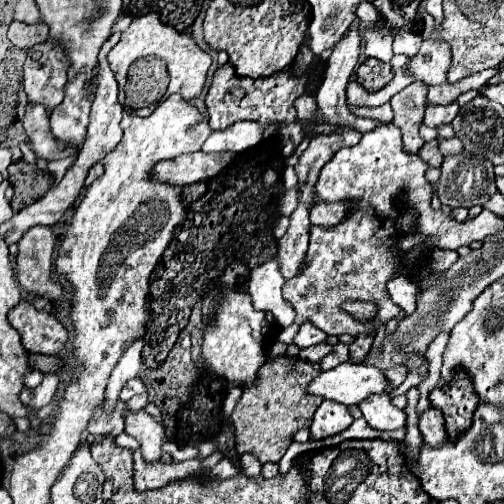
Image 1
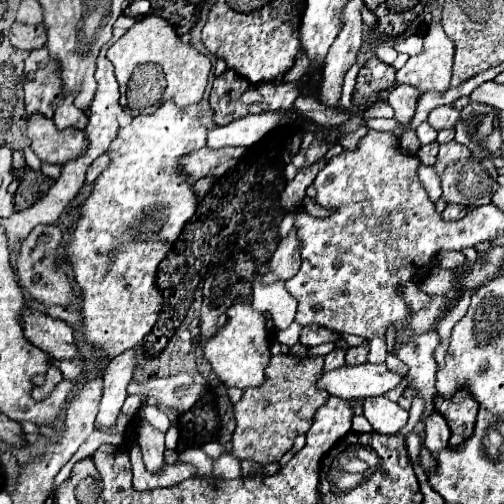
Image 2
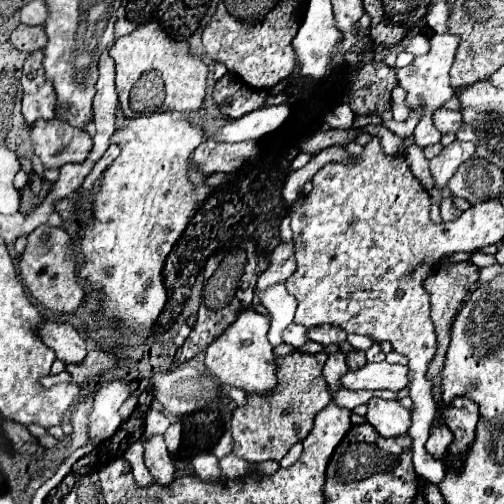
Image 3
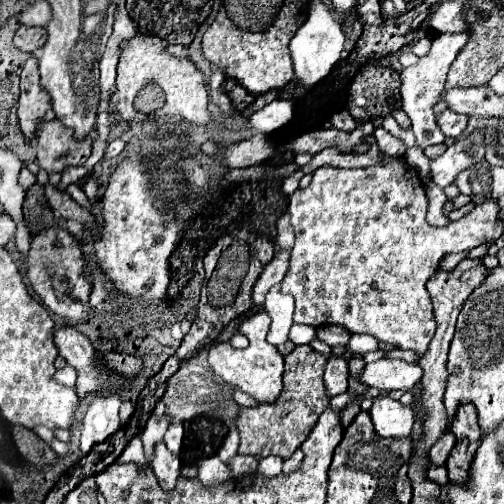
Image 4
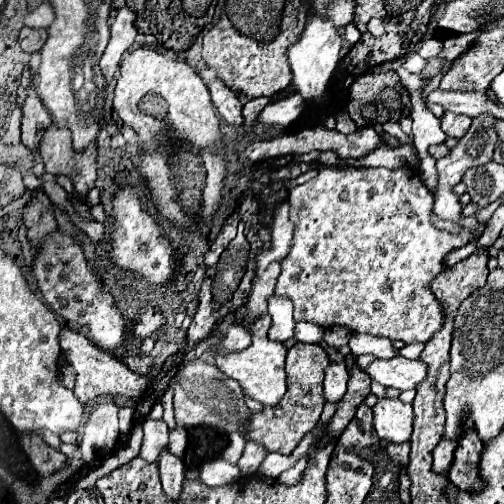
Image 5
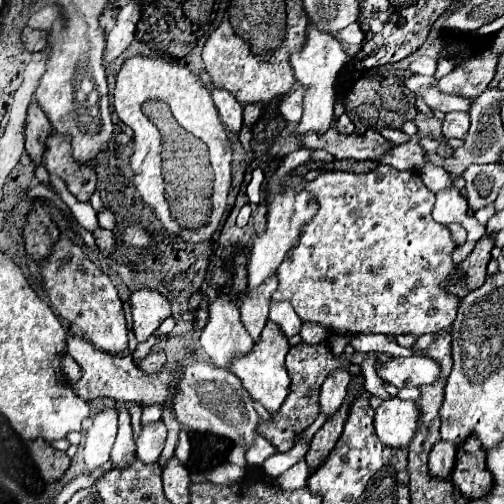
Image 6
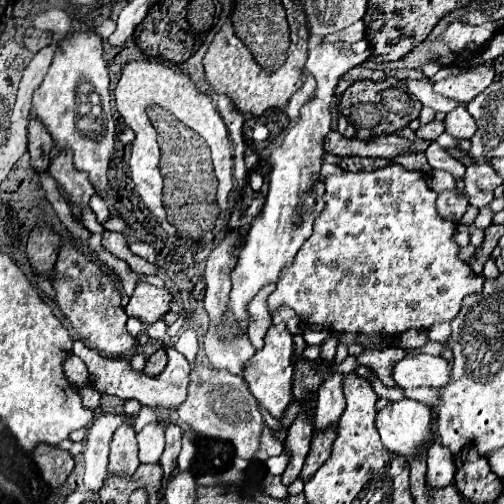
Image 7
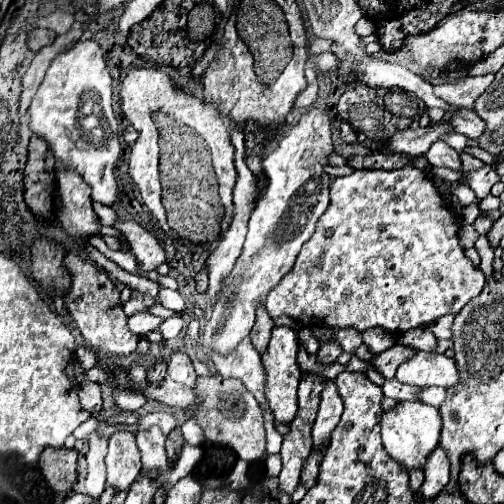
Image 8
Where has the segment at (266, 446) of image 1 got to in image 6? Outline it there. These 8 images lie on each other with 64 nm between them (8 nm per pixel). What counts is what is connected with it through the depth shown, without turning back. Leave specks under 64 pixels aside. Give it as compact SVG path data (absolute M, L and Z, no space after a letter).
M300 342L298 346L292 346L288 356L286 356L286 370L288 370L288 376L290 376L290 392L284 400L284 404L280 406L278 412L272 414L270 420L260 420L258 422L258 434L264 436L270 444L276 446L278 452L288 452L294 442L296 442L296 436L300 436L314 420L316 416L320 414L320 387L324 378L328 376L328 372L336 370L344 366L342 360L336 360L334 354L324 346L324 344L304 344Z

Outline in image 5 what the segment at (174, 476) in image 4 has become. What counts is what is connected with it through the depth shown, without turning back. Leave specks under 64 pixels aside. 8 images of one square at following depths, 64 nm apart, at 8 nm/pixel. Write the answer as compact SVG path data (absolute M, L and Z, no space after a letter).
M164 448L158 456L158 472L160 472L160 482L162 482L166 496L172 500L178 500L182 492L182 482L184 482L182 460Z

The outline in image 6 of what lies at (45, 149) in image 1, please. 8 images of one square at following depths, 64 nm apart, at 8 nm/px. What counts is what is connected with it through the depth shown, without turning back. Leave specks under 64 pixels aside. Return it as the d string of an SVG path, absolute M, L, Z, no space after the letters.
M52 132L48 136L48 146L44 152L44 164L50 174L58 174L68 190L82 202L86 202L96 190L96 170L94 164L80 164L72 158L70 136Z

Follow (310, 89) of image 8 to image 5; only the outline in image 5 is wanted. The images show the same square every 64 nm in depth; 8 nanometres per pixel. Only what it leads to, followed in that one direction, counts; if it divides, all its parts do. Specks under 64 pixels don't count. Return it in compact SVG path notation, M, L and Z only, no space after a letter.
M296 92L292 96L272 100L258 116L258 122L264 126L288 126L300 118L304 110L302 96Z

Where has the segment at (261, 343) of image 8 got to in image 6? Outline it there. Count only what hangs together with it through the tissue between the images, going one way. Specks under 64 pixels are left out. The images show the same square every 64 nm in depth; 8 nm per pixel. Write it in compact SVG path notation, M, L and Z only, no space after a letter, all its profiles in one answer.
M272 274L258 288L254 288L240 306L242 324L254 340L260 338L260 332L264 324L268 322L268 304L270 304L270 296L276 290L276 286L278 286L278 278L276 274Z

